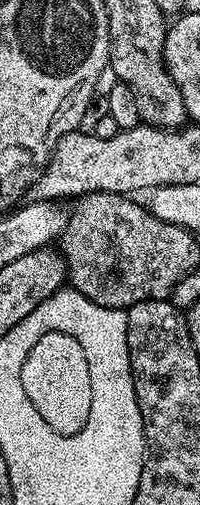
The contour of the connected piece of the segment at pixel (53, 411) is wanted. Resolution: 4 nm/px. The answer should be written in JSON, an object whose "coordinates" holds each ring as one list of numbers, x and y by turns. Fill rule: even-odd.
{"coordinates":[[61,331,50,332,33,346,21,368,21,384,41,418,55,433,77,434,92,412,92,379,81,342]]}

